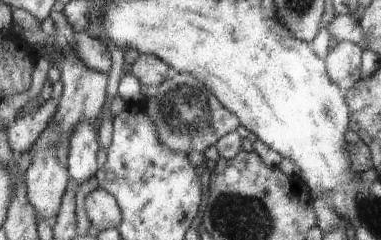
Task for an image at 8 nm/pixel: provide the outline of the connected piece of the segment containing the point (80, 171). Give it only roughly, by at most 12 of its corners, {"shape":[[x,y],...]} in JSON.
{"shape":[[97,121],[81,123],[68,141],[68,175],[97,173]]}

